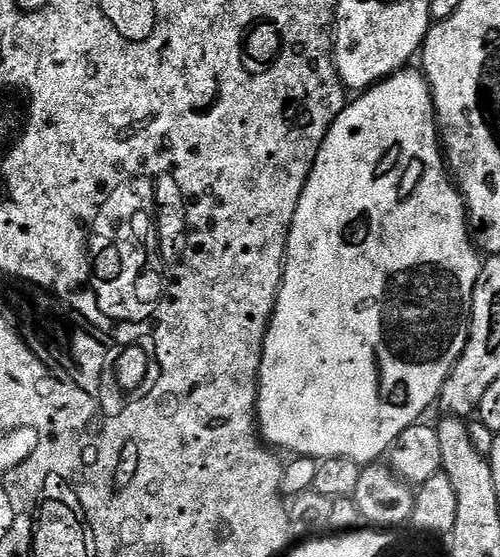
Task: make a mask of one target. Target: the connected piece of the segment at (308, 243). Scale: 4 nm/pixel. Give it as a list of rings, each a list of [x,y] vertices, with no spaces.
[[[411,68],[400,69],[398,73],[360,92],[356,101],[355,98],[348,100],[343,106],[341,115],[337,115],[321,143],[293,215],[287,236],[287,256],[283,259],[283,278],[263,340],[259,400],[255,402],[255,412],[260,438],[276,450],[288,449],[295,457],[313,457],[319,461],[349,459],[361,467],[378,462],[382,458],[379,456],[382,453],[384,456],[396,439],[409,426],[416,424],[430,405],[438,402],[441,387],[465,351],[465,343],[469,339],[471,304],[479,278],[481,253],[469,232],[463,196],[445,168],[445,153],[441,148],[431,88],[422,72],[418,68]]]

